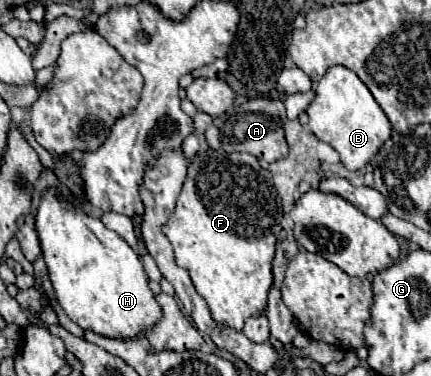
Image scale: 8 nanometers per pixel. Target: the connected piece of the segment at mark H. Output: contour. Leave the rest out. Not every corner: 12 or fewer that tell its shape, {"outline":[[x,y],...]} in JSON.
{"outline":[[39,200],[35,230],[75,324],[125,338],[161,318],[135,250]]}

